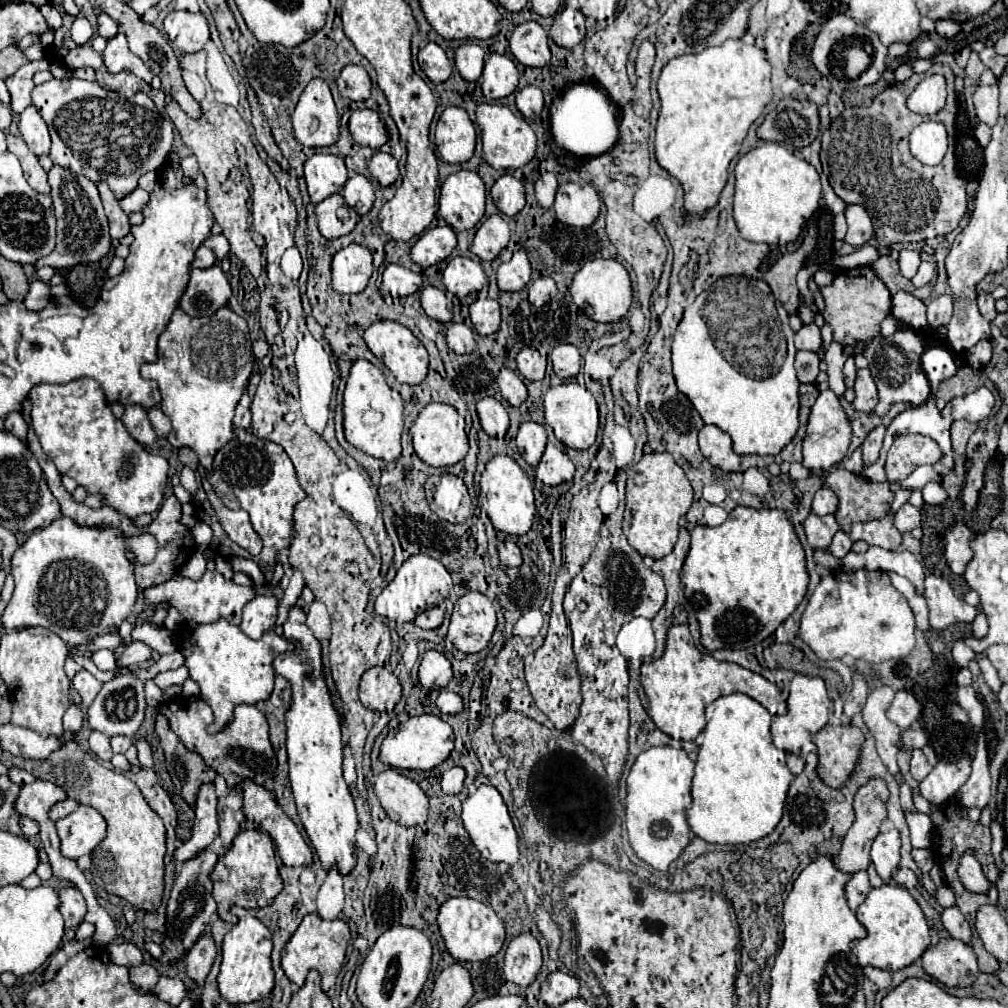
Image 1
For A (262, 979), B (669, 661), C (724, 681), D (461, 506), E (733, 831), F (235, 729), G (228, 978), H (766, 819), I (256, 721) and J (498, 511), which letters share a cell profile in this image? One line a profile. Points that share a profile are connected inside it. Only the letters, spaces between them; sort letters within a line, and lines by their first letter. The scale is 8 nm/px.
A G
B C
D
E H
F I
J

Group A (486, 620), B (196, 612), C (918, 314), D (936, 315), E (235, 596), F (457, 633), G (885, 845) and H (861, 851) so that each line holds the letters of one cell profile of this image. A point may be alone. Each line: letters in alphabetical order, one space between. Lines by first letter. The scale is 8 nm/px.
A F
B E
C
D
G
H

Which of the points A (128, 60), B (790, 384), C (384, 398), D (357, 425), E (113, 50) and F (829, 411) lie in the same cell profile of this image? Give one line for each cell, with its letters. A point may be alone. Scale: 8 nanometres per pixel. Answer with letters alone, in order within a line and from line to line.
A E
B
C D
F

